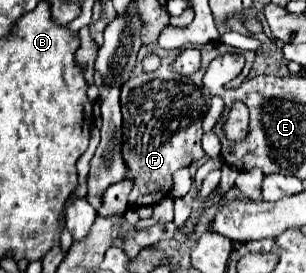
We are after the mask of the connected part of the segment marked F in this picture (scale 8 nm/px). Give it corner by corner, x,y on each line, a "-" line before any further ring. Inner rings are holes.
208,42
204,46
186,46
198,48
202,52
202,66
192,76
182,76
172,70
174,50
162,50
157,43
143,44
137,56
135,68
122,86
122,158
126,164
126,180
130,180
132,192
128,196
128,208
154,206
172,188
172,174
180,168
190,166
192,162
204,156
200,146
202,140
202,118
210,108
210,92
202,86
202,76
208,64
226,52
240,52
238,48
226,46
222,42
-
154,52
160,56
162,64
156,72
142,72
141,62
144,54

